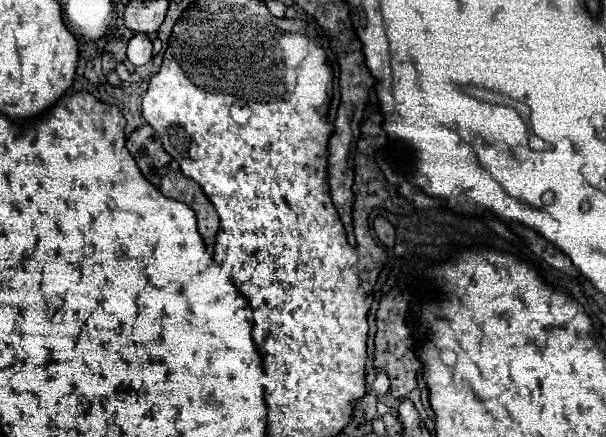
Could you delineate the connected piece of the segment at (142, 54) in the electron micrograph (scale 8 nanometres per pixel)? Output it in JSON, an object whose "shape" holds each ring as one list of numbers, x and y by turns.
{"shape":[[142,33,134,35,128,43,126,55,128,55,128,61,132,65,136,65,136,67,146,65,152,59,152,41,150,41,150,37,142,35]]}

